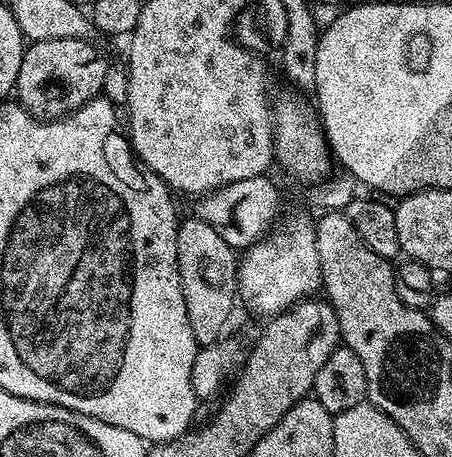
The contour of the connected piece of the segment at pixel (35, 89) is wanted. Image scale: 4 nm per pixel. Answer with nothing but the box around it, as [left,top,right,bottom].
[16,39,106,121]

